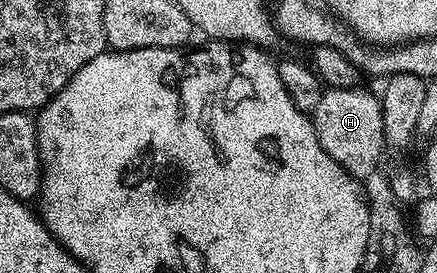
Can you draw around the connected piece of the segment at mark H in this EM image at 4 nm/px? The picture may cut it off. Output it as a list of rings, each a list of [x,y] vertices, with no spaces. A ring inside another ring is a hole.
[[[326,88],[320,106],[316,106],[312,113],[316,138],[320,138],[320,146],[328,158],[336,158],[336,162],[340,162],[340,166],[344,166],[344,170],[359,182],[366,182],[377,170],[382,160],[382,147],[388,144],[384,134],[382,101],[375,93],[373,96],[365,92],[364,88]]]

